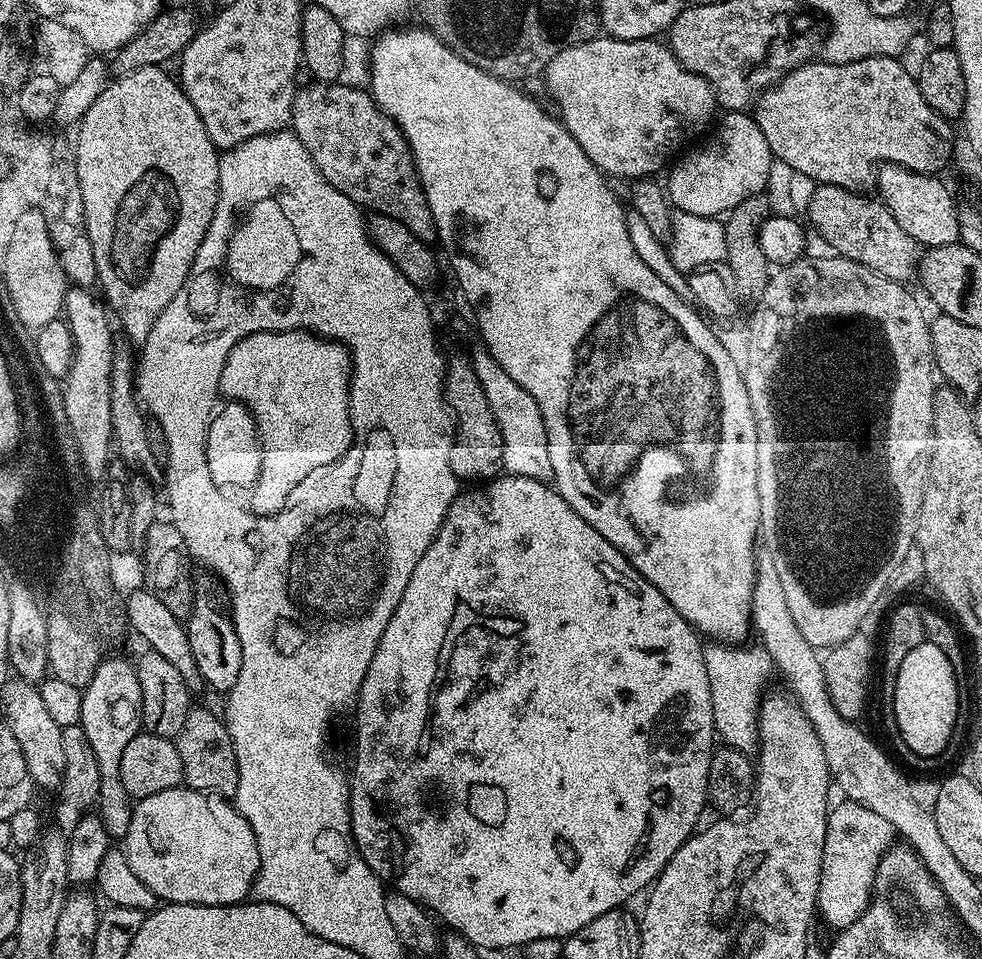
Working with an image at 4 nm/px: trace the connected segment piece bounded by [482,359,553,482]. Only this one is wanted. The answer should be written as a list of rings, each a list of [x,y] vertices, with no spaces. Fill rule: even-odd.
[[[493,359],[487,361],[488,369],[483,369],[484,393],[486,402],[490,402],[490,410],[494,410],[494,418],[498,422],[498,430],[502,434],[502,450],[504,451],[503,471],[510,476],[534,478],[545,482],[553,479],[550,466],[550,450],[546,442],[546,426],[542,422],[542,410],[538,410],[538,402],[498,366]]]

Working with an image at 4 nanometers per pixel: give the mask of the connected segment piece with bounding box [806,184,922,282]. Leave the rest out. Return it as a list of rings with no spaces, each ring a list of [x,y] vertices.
[[[821,184],[813,190],[813,196],[810,198],[806,209],[806,215],[812,219],[817,234],[832,247],[829,249],[835,255],[845,256],[848,260],[864,264],[870,271],[878,273],[879,276],[908,282],[911,276],[913,279],[917,275],[922,255],[921,245],[917,244],[914,238],[910,238],[910,234],[906,234],[906,230],[902,230],[902,226],[898,226],[898,222],[894,222],[894,214],[888,212],[885,204],[876,198],[871,200],[870,197],[871,195],[868,194],[847,192],[847,190],[838,186]]]

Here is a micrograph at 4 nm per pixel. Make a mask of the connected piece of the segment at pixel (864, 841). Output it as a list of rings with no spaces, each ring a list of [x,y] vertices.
[[[844,798],[840,802],[828,814],[826,846],[822,850],[822,874],[816,899],[819,919],[824,919],[832,930],[858,922],[872,899],[872,883],[878,864],[884,857],[884,851],[894,843],[894,831],[885,818],[856,801]]]

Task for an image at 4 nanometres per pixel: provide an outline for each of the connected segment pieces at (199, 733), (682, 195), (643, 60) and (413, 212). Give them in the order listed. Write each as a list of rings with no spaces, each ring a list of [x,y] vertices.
[[[193,707],[174,741],[181,755],[183,783],[187,787],[209,796],[235,797],[238,790],[238,762],[234,754],[234,742],[228,733],[228,725],[217,713],[215,716],[208,708]]]
[[[747,111],[729,112],[723,118],[720,125],[715,125],[716,133],[701,148],[685,151],[671,165],[666,195],[675,211],[720,218],[738,206],[738,202],[746,202],[746,198],[765,191],[774,165],[766,134],[762,134]]]
[[[601,34],[590,42],[562,50],[547,66],[548,92],[556,99],[555,111],[560,123],[572,135],[574,142],[582,146],[589,164],[600,169],[605,177],[621,176],[627,182],[651,177],[656,174],[652,172],[658,171],[664,163],[667,165],[681,149],[691,145],[691,140],[708,123],[713,123],[712,115],[718,112],[712,87],[698,74],[683,68],[671,47],[660,42],[656,38],[614,40],[607,34]]]
[[[312,82],[309,88],[301,87],[294,98],[292,107],[291,131],[306,146],[314,166],[334,186],[334,190],[342,190],[346,198],[350,198],[361,209],[389,216],[402,226],[409,228],[418,239],[432,242],[437,239],[436,222],[430,214],[430,206],[426,202],[426,194],[422,190],[420,180],[416,176],[416,164],[412,161],[412,151],[402,134],[402,130],[384,111],[376,105],[371,91],[351,88],[345,82]]]

